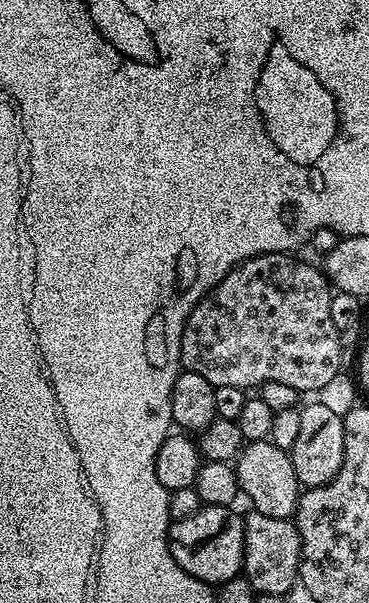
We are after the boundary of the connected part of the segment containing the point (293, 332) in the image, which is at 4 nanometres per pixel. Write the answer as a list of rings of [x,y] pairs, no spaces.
[[[266,253],[260,257],[250,257],[244,261],[238,269],[231,269],[229,275],[225,277],[215,289],[212,289],[202,301],[196,305],[189,315],[187,325],[183,329],[183,339],[181,341],[182,368],[189,373],[202,375],[204,379],[209,379],[211,385],[224,385],[225,387],[241,387],[251,391],[253,387],[261,387],[265,383],[285,383],[288,387],[293,387],[300,391],[312,389],[318,391],[325,387],[325,383],[341,371],[339,365],[343,361],[343,341],[344,338],[339,333],[337,327],[333,325],[332,308],[330,301],[333,296],[333,286],[327,280],[322,268],[314,269],[307,261],[298,261],[298,256],[285,253]]]

